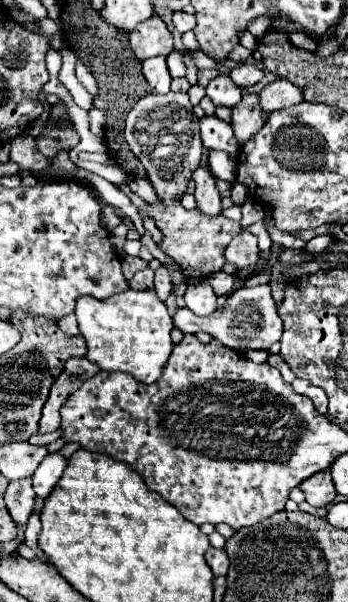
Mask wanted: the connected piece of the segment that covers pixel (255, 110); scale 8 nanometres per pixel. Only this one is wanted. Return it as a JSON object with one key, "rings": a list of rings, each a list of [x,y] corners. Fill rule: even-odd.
{"rings":[[[256,93],[244,95],[240,105],[236,105],[236,109],[232,109],[232,115],[234,115],[232,129],[234,129],[240,145],[244,145],[244,141],[248,141],[248,137],[256,135],[264,125],[260,97]]]}

